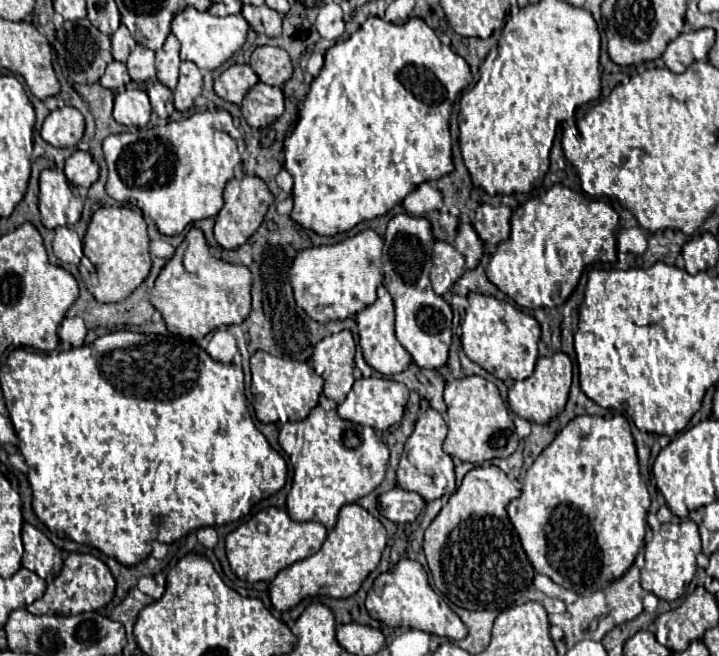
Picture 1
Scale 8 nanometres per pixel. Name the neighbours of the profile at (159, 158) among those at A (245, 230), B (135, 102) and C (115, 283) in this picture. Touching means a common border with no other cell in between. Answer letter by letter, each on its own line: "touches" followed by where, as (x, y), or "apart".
A: touches (223, 197)
B: touches (140, 127)
C: touches (134, 208)

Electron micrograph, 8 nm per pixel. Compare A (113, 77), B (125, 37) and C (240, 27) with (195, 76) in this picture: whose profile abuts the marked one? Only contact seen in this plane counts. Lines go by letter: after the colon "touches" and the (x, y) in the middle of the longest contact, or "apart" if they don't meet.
A: apart
B: apart
C: touches (194, 63)

